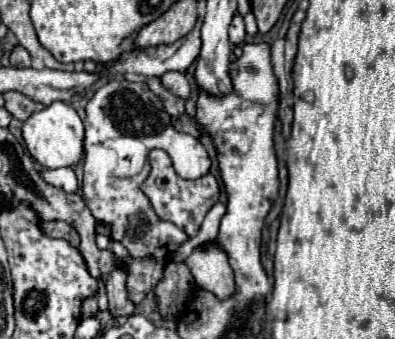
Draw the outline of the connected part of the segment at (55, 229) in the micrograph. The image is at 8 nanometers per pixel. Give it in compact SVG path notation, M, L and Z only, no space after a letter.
M42 222L42 232L50 238L72 238L72 246L78 248L78 234L66 222Z

